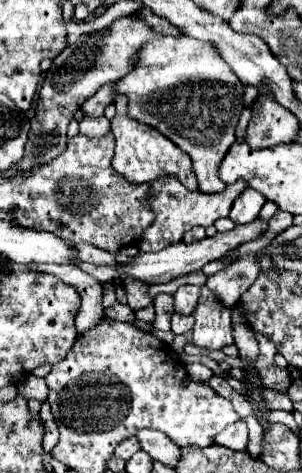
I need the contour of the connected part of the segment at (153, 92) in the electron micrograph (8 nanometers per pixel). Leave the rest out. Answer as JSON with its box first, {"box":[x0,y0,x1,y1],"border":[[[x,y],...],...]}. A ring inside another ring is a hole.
{"box":[116,34,246,192],"border":[[[186,34],[148,42],[148,46],[140,50],[136,70],[116,82],[116,92],[128,96],[128,114],[132,118],[160,130],[178,148],[190,154],[202,192],[224,190],[226,184],[218,178],[218,168],[236,142],[234,130],[246,106],[244,84],[220,56],[216,44]]]}

